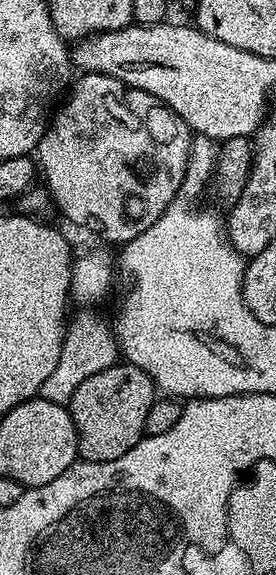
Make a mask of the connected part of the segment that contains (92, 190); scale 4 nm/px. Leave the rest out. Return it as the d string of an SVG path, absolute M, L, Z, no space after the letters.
M85 72L79 78L81 79L80 81L77 79L67 89L66 99L55 109L48 127L44 129L38 145L38 168L42 173L43 183L48 189L51 203L54 208L56 204L57 210L70 223L77 224L80 228L89 228L90 231L97 232L102 239L109 240L110 243L116 244L115 246L123 246L130 243L134 238L138 238L138 234L142 234L142 230L154 226L154 222L158 222L161 214L180 195L180 187L184 184L184 175L188 169L188 155L192 153L194 134L186 126L186 122L182 122L182 118L178 114L174 114L174 110L170 110L158 98L154 98L137 88L130 88L118 78L110 78L106 74L98 74L97 72Z

